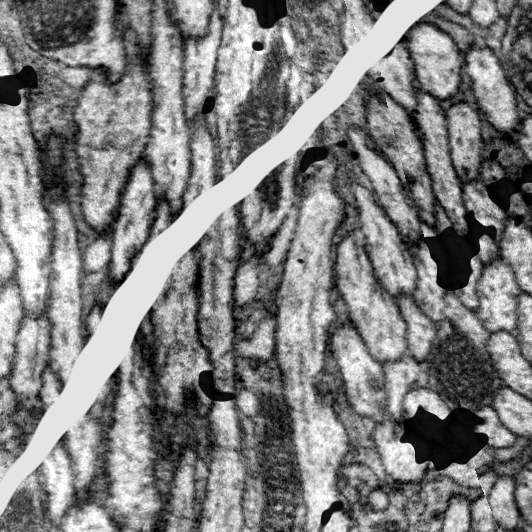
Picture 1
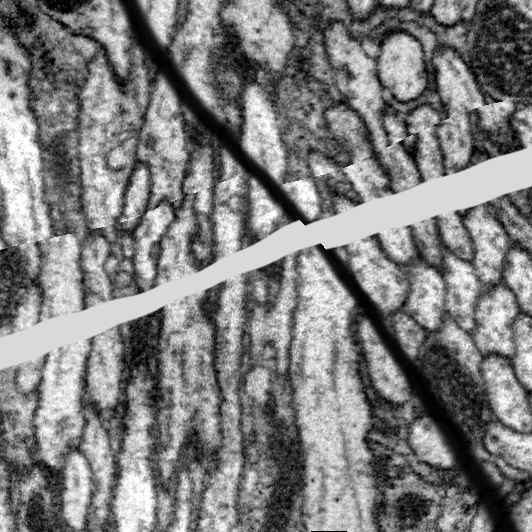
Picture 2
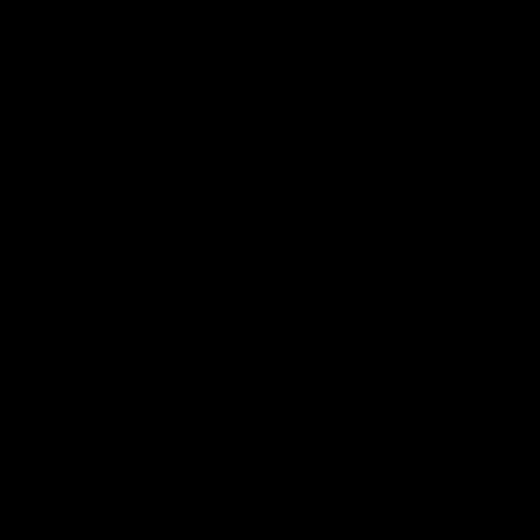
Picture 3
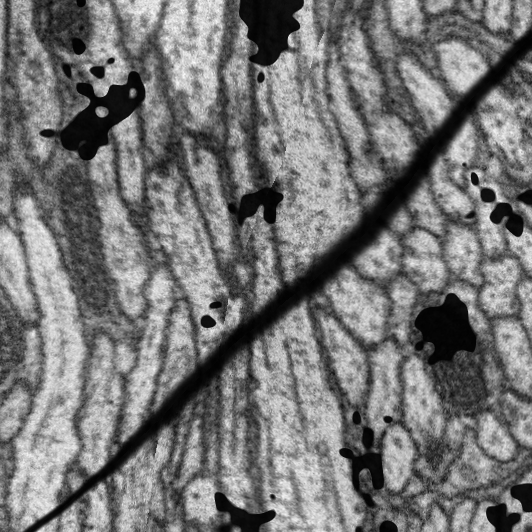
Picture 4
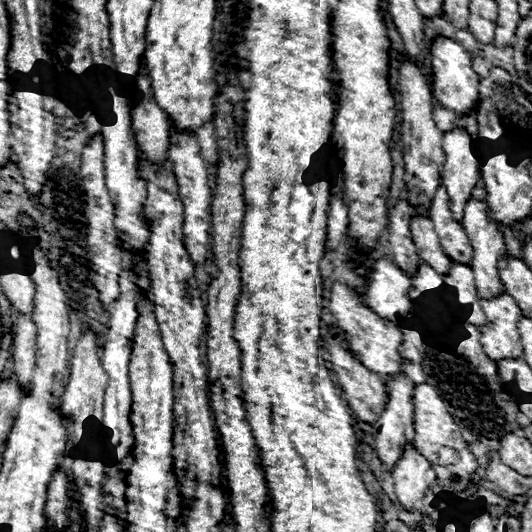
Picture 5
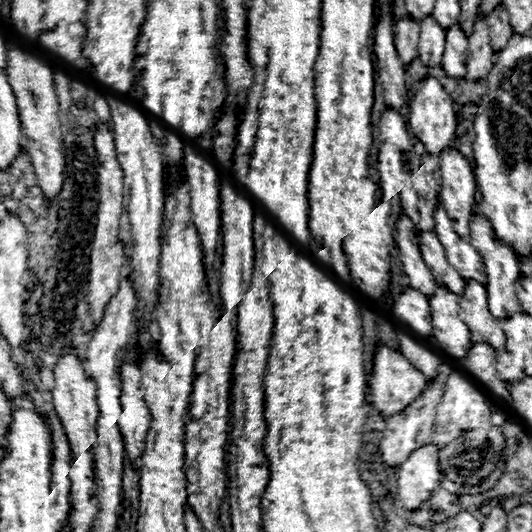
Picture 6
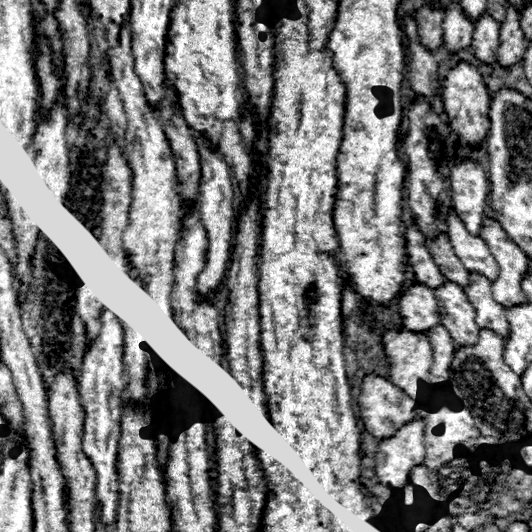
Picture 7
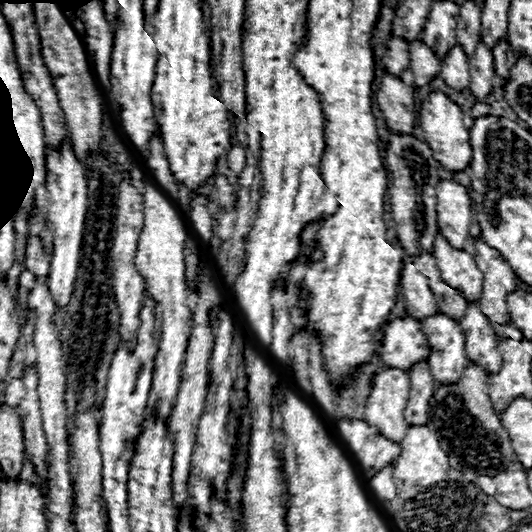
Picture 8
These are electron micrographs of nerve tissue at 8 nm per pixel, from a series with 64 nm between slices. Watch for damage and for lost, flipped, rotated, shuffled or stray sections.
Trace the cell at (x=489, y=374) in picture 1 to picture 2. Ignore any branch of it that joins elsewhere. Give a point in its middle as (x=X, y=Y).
(x=446, y=376)

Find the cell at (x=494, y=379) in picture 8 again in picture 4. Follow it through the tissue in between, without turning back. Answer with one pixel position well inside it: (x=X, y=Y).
(x=502, y=274)

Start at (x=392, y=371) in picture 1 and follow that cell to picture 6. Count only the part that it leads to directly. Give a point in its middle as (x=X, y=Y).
(x=409, y=430)

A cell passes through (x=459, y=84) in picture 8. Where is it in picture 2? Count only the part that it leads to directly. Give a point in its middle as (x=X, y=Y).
(x=446, y=7)

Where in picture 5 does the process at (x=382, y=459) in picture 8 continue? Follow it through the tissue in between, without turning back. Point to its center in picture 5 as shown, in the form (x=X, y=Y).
(x=364, y=391)

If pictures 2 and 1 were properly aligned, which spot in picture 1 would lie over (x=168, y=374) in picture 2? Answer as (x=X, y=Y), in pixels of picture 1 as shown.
(x=161, y=393)

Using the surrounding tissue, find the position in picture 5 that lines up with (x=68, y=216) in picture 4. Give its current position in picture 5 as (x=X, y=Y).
(x=58, y=202)

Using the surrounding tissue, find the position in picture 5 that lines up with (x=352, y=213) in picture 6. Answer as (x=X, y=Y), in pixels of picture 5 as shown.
(x=374, y=188)

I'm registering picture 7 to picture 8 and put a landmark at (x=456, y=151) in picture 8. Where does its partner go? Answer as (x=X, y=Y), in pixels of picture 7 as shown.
(x=476, y=138)

